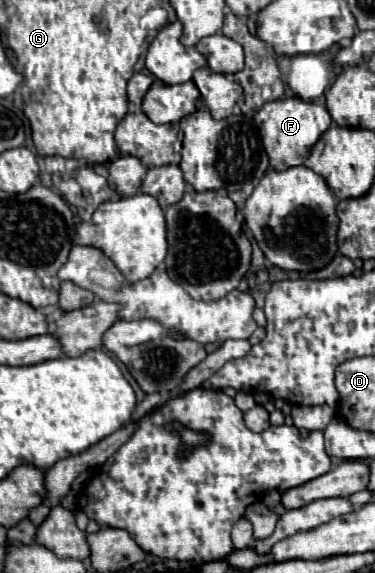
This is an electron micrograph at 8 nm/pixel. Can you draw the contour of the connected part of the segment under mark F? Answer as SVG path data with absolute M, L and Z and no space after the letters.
M289 97L289 99L277 99L277 101L265 103L257 111L255 121L261 121L259 133L261 133L261 139L263 139L263 147L269 155L271 167L277 169L277 171L283 171L287 167L303 165L311 147L329 129L331 115L329 115L325 105L303 101L299 97Z

